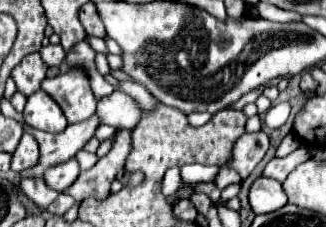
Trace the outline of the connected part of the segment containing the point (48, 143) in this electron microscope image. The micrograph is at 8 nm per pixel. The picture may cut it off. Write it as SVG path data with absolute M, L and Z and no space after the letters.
M93 114L93 118L87 118L79 124L71 124L67 126L63 132L59 134L49 134L49 132L37 132L29 126L25 126L25 132L35 134L39 146L41 146L41 160L37 166L21 172L21 176L43 176L43 172L49 166L55 166L59 162L65 162L69 158L73 158L85 144L87 140L95 134L95 130L101 126L101 120L97 114Z

